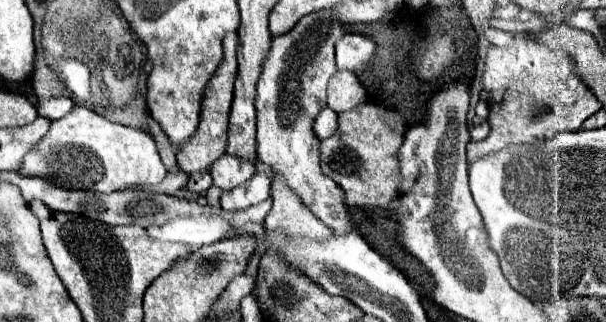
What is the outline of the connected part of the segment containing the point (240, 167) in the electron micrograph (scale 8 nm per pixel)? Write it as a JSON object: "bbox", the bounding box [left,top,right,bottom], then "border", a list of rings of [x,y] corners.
{"bbox":[210,153,256,191],"border":[[[224,153],[210,167],[210,173],[212,173],[214,185],[220,187],[220,189],[224,189],[224,191],[228,191],[228,189],[234,189],[234,187],[242,185],[244,181],[248,181],[256,173],[256,167],[250,161],[242,159],[242,157]]]}

